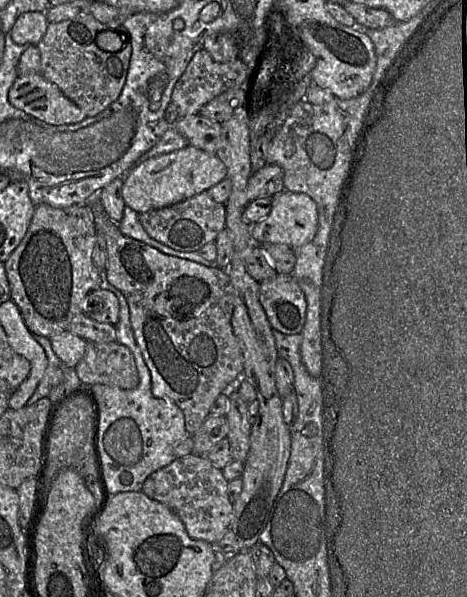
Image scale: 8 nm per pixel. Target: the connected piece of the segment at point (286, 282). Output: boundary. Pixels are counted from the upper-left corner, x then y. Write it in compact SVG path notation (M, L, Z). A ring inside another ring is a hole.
M277 274L260 282L259 302L272 329L286 335L302 332L307 302L293 275Z

